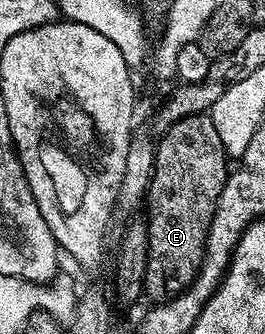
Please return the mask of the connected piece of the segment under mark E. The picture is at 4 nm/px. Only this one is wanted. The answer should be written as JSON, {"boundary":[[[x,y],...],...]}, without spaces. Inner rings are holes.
{"boundary":[[[196,113],[195,115],[187,115],[183,119],[179,119],[179,123],[172,125],[170,129],[164,130],[160,134],[159,140],[156,142],[157,147],[157,161],[153,164],[153,178],[149,184],[149,191],[147,194],[147,209],[149,205],[149,213],[147,212],[147,220],[149,223],[149,258],[147,259],[147,271],[145,272],[145,280],[143,282],[143,289],[146,294],[150,293],[154,298],[154,302],[160,303],[174,293],[182,293],[187,286],[193,282],[193,278],[197,276],[197,269],[201,266],[201,257],[205,253],[205,240],[207,239],[207,231],[211,227],[211,219],[215,215],[215,207],[219,195],[225,186],[225,180],[230,175],[230,166],[225,166],[227,154],[225,152],[225,145],[219,139],[219,131],[215,131],[215,123],[209,113]]]}

